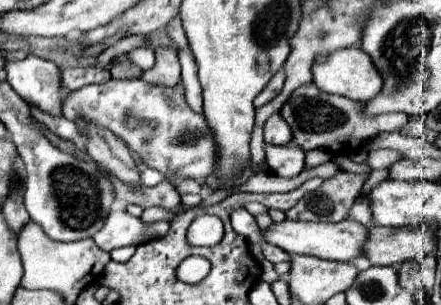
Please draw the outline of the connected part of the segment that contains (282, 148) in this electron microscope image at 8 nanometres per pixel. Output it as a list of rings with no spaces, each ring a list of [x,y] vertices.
[[[264,143],[266,163],[280,177],[296,177],[304,169],[304,151],[294,145],[268,145]]]

